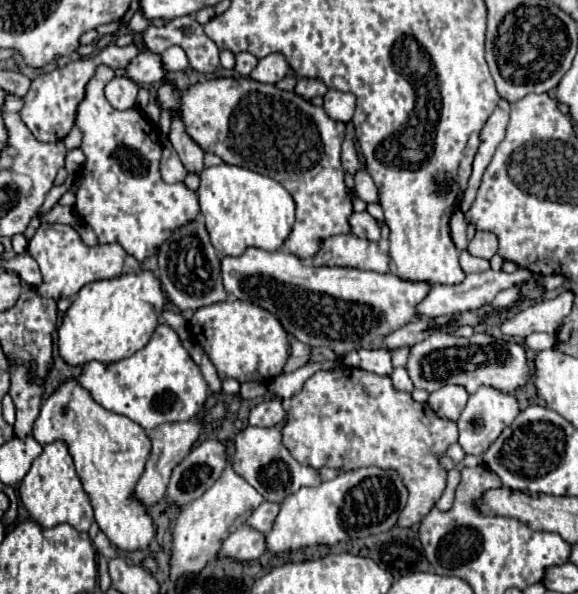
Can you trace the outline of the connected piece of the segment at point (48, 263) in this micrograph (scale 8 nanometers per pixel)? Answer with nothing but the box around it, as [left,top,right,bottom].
[26,224,126,300]

